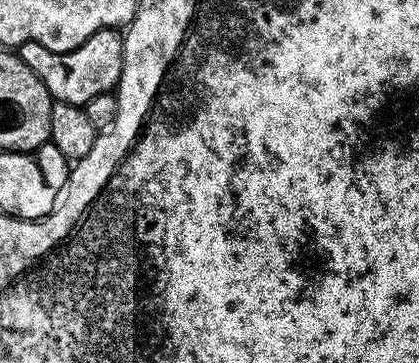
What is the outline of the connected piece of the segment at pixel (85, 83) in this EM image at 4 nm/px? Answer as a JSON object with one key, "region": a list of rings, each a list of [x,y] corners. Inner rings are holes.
{"region":[[[101,28],[81,46],[68,52],[54,52],[30,40],[18,45],[17,55],[41,78],[55,100],[86,106],[97,94],[112,91],[123,73],[123,36],[114,28]]]}

